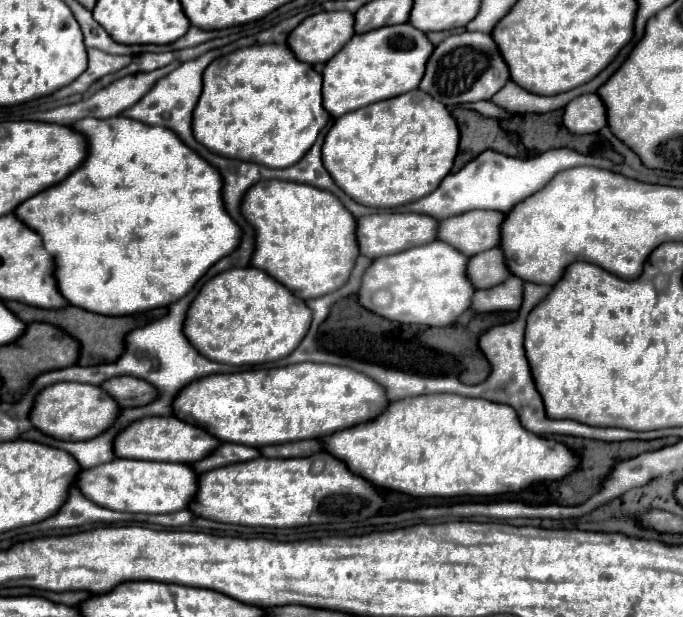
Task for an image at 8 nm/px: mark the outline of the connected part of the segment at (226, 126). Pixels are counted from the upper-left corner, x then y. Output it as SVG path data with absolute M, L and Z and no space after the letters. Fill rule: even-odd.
M256 44L240 48L228 58L216 58L204 70L204 90L194 108L192 130L196 140L210 152L264 164L268 168L288 168L312 148L320 130L330 120L332 116L322 104L322 76L314 70L314 66L300 62L286 44Z

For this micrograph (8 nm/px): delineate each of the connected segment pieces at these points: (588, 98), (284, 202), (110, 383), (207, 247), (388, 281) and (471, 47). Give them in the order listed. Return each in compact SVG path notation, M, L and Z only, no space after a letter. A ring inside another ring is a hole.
M598 94L578 96L564 108L562 122L572 134L600 132L608 126L606 106Z
M260 180L242 202L242 214L256 228L252 266L268 272L296 296L312 300L342 288L360 256L356 244L356 218L328 190L310 184Z
M118 376L118 378L106 380L102 388L108 390L108 394L114 396L122 408L146 406L154 402L160 394L152 384L148 384L146 380L134 378L134 376Z
M114 116L114 118L108 118L108 120L84 118L84 120L78 120L76 124L72 124L72 128L78 130L80 134L84 134L86 140L88 140L88 158L84 160L84 164L76 172L72 172L64 182L32 196L30 200L26 200L24 204L20 204L16 208L16 214L22 216L22 220L26 220L26 224L32 230L40 232L46 248L56 256L56 278L58 278L58 284L60 284L60 292L62 292L62 296L66 296L66 300L70 304L86 308L86 310L96 312L96 314L106 314L106 316L126 316L126 314L146 312L146 310L152 310L152 308L158 308L158 306L174 304L176 300L186 296L194 288L194 284L220 258L232 254L240 246L242 228L234 222L232 216L228 216L228 210L224 208L222 178L220 178L218 168L214 168L202 156L198 156L192 148L188 148L172 130L163 126L140 124L140 122L124 118L124 116Z
M440 240L392 256L376 258L372 268L368 268L364 274L360 302L364 302L372 312L376 310L380 316L396 322L450 326L472 306L476 292L474 284L468 280L468 260L470 256L464 256L460 250L450 248L448 244L440 244ZM378 290L388 290L392 294L392 302L388 306L378 306L372 302L372 296Z
M462 32L452 34L444 42L440 42L428 64L426 74L420 82L420 88L428 92L432 98L440 100L444 106L458 106L464 102L490 100L504 84L510 80L508 64L504 62L492 34L486 32Z

